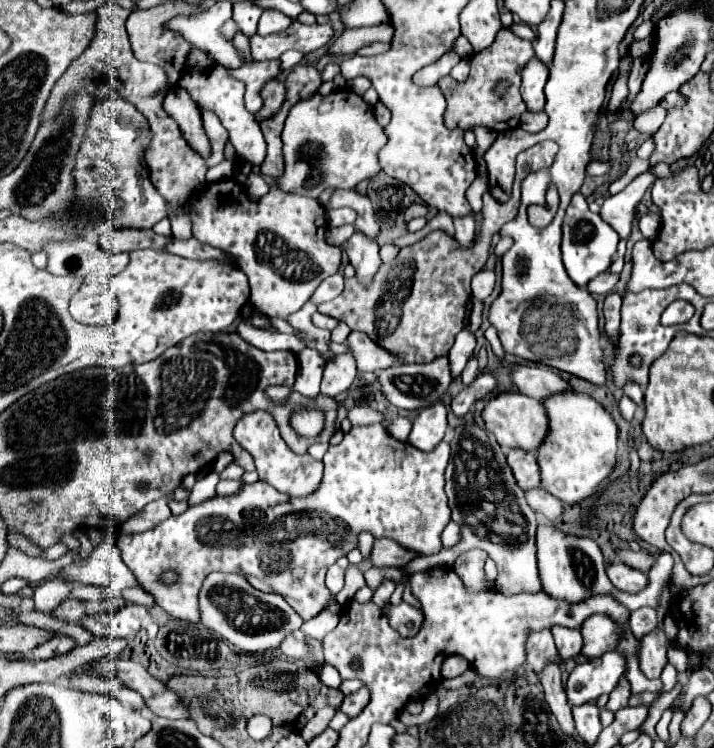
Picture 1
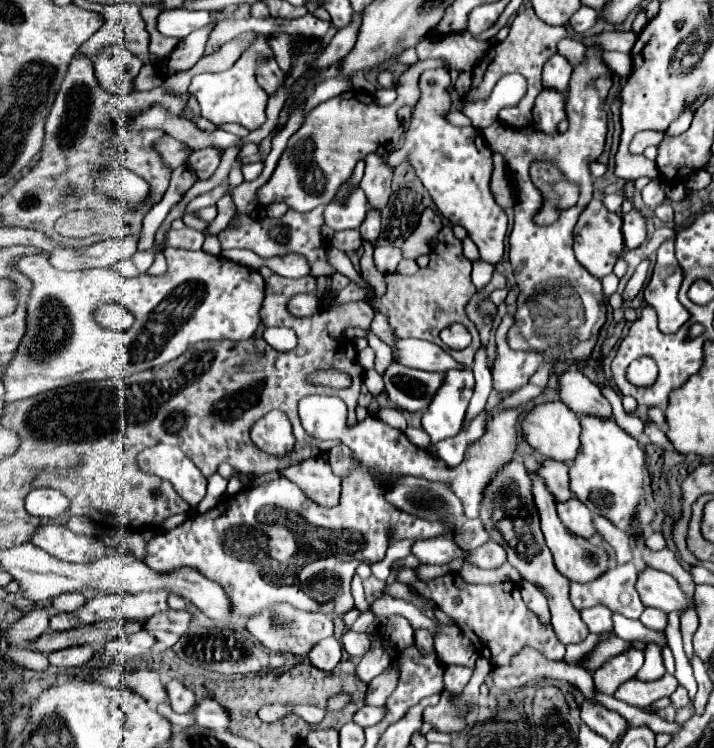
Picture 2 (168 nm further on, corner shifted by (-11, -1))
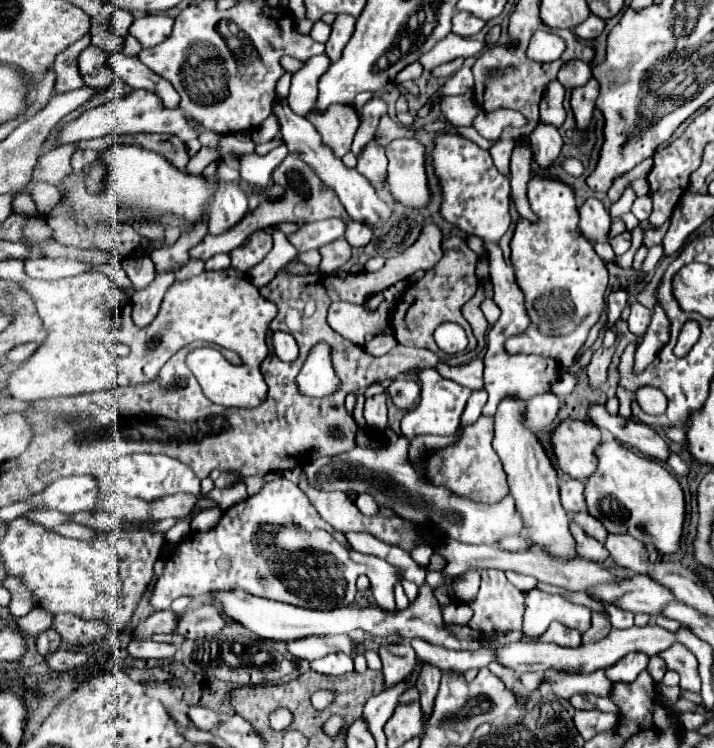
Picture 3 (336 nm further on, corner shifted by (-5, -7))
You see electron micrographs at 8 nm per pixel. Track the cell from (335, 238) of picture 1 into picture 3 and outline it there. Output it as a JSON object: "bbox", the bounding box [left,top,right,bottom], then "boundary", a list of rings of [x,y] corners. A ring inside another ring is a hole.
{"bbox":[320,238,350,274],"boundary":[[[338,238],[324,248],[320,248],[320,272],[324,274],[334,274],[338,272],[348,260],[350,260],[350,244],[344,238]]]}

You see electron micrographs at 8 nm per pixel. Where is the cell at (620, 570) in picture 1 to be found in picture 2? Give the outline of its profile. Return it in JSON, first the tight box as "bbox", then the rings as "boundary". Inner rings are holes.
{"bbox":[636,568,694,614],"boundary":[[[652,568],[640,570],[636,580],[636,590],[644,606],[660,608],[666,614],[672,610],[694,608],[694,600],[688,600],[682,594],[678,582],[666,572],[658,572]]]}

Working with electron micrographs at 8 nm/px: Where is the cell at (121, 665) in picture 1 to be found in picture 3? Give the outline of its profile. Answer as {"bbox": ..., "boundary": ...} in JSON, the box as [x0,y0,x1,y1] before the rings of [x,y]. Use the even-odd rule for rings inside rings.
{"bbox":[188,708,222,732],"boundary":[[[190,708],[188,716],[190,716],[190,720],[194,722],[194,726],[198,730],[206,730],[206,732],[214,730],[216,724],[222,722],[220,714],[216,714],[214,710],[208,710],[208,708]]]}

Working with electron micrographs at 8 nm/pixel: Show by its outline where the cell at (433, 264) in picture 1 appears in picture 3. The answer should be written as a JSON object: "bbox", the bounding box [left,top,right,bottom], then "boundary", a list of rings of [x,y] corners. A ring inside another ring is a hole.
{"bbox":[392,238,478,354],"boundary":[[[448,238],[442,242],[442,260],[426,272],[426,276],[420,282],[414,282],[404,296],[398,300],[394,316],[392,316],[392,326],[394,326],[394,334],[398,338],[400,344],[404,346],[414,346],[414,348],[428,348],[432,352],[438,354],[436,342],[432,338],[432,332],[436,330],[436,326],[440,326],[442,322],[456,322],[460,324],[466,334],[468,334],[468,348],[466,350],[474,350],[476,348],[476,338],[472,334],[470,324],[466,322],[466,318],[462,316],[462,306],[476,294],[478,290],[478,278],[476,278],[476,262],[478,262],[478,254],[472,252],[466,244],[466,238]]]}

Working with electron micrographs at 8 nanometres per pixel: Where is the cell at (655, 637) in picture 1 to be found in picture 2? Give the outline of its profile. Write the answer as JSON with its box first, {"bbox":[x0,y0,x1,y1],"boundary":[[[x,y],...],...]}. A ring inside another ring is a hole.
{"bbox":[636,644,666,680],"boundary":[[[648,644],[646,650],[646,660],[644,660],[644,666],[640,670],[640,674],[636,674],[640,680],[656,680],[656,678],[662,678],[666,674],[666,668],[664,668],[664,662],[662,662],[662,648],[656,646],[656,644]]]}

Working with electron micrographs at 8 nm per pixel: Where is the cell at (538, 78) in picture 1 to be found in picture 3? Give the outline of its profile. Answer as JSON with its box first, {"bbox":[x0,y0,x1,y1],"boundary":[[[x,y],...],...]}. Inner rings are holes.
{"bbox":[530,124,562,168],"boundary":[[[538,124],[538,128],[530,134],[530,148],[534,154],[534,160],[540,168],[550,168],[562,150],[562,136],[554,126]]]}

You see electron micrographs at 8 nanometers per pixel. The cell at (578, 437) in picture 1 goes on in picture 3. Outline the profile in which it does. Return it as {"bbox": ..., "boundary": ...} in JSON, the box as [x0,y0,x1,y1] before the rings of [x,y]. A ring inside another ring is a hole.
{"bbox":[586,436,686,556],"boundary":[[[604,436],[598,446],[598,472],[586,482],[586,504],[588,512],[612,534],[628,534],[654,546],[660,556],[672,556],[680,550],[686,516],[682,486],[662,462],[630,452],[614,438]]]}

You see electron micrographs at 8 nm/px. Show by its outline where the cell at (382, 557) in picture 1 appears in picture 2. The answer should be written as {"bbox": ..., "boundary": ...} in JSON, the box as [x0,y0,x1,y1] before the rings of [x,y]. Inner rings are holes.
{"bbox":[412,536,466,564],"boundary":[[[448,536],[418,540],[412,546],[412,554],[422,564],[448,564],[454,558],[466,558],[466,552],[462,552]]]}

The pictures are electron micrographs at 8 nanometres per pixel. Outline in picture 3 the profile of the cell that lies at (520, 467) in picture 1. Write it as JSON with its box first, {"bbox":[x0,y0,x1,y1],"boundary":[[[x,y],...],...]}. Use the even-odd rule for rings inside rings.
{"bbox":[560,478,586,512],"boundary":[[[566,478],[564,482],[560,482],[560,498],[562,498],[562,506],[568,512],[586,510],[584,482],[582,480],[574,480],[574,478]]]}

